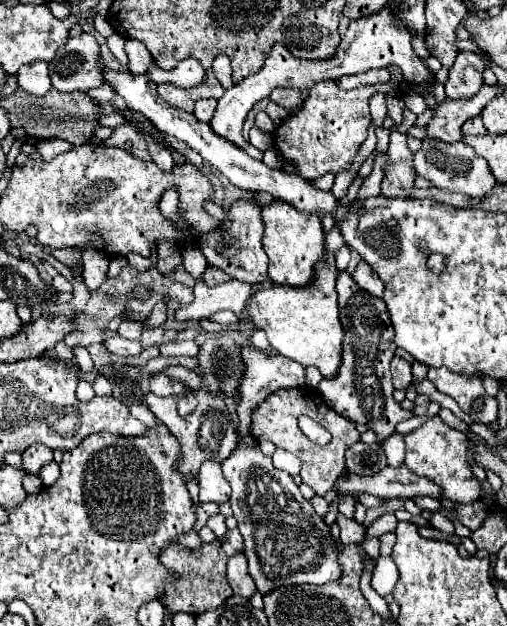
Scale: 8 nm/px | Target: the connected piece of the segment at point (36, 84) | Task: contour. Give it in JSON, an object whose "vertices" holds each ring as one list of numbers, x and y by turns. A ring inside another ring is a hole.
{"vertices":[[28,63,26,67,22,67,22,71,18,71,16,75,18,87,32,93,32,95,46,95,50,85,50,75,48,75,48,63]]}

